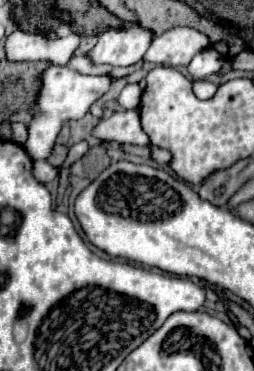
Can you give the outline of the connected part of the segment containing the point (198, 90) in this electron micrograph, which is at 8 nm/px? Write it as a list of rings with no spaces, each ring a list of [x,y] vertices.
[[[196,80],[194,82],[194,94],[200,98],[200,100],[206,100],[206,98],[212,98],[216,92],[216,84],[208,82],[208,80]]]

